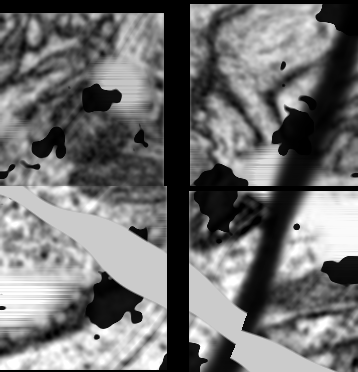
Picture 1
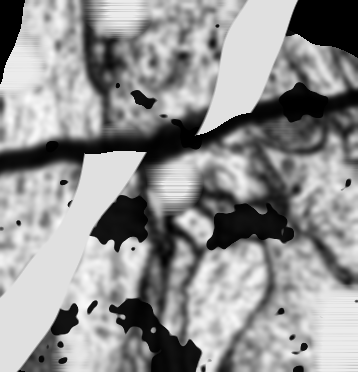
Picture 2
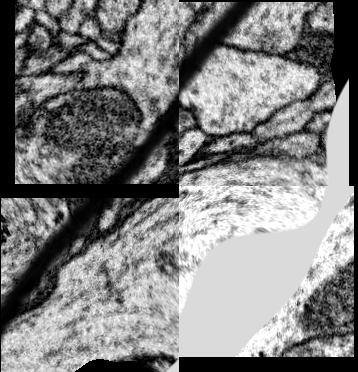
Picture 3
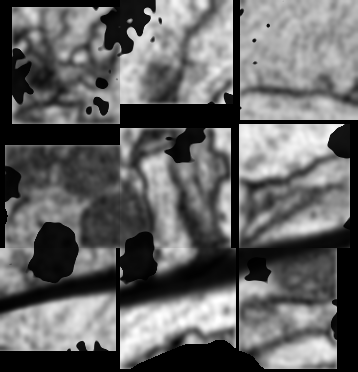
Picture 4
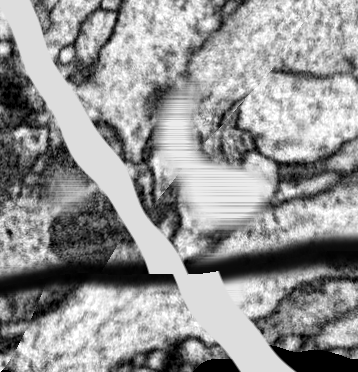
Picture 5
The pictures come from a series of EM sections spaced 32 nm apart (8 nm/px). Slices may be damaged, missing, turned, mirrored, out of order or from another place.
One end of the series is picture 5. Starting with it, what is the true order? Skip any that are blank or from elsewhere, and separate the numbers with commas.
5, 4, 3, 2, 1

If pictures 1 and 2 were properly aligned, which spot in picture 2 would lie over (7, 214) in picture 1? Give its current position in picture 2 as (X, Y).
(207, 32)

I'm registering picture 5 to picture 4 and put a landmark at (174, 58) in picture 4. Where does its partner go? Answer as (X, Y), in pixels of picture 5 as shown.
(178, 78)

